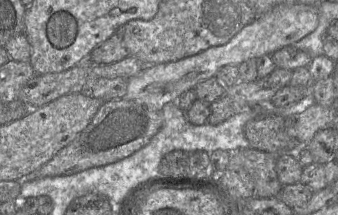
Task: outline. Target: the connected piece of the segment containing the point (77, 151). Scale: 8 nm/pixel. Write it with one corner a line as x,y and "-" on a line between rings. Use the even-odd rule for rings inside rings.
120,98
104,101
87,127
52,159
30,173
23,181
75,174
124,159
144,147
161,129
161,110
153,110
135,101

